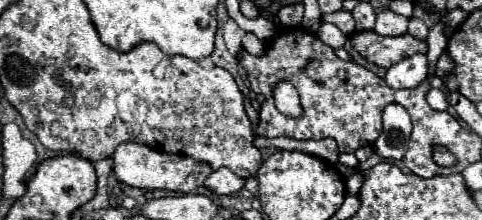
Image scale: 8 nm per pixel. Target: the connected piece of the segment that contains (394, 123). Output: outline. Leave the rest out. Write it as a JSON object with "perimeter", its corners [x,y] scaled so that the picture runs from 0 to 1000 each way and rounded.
{"perimeter":[[[813,468],[797,495],[793,559],[797,559],[797,595],[776,650],[776,695],[805,732],[834,723],[851,641],[851,595],[855,595],[851,523],[842,514],[834,477]]]}

